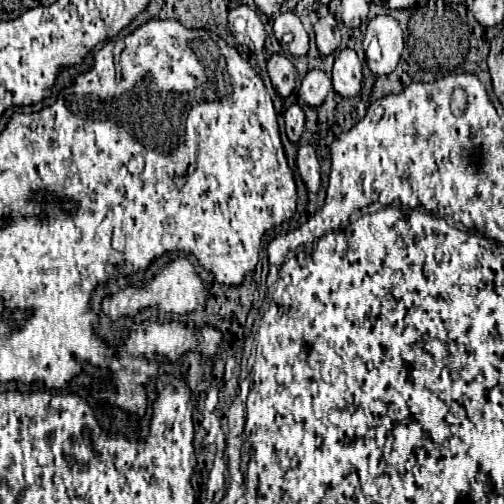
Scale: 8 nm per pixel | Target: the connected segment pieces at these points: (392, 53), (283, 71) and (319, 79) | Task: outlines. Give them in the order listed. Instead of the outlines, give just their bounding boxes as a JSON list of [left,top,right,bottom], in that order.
[[363,16,404,75],[268,54,296,96],[300,70,332,106]]

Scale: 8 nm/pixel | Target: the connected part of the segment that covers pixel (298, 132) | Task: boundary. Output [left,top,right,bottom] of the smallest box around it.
[286,104,304,142]

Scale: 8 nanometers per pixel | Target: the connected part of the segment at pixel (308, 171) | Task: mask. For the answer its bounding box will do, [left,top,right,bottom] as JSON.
[296,144,320,192]

